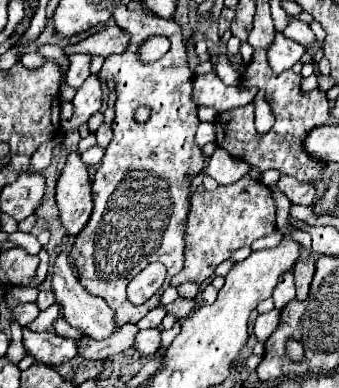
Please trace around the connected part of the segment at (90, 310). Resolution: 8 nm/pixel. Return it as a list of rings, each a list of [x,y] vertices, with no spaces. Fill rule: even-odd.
[[[60,252],[54,262],[52,262],[52,292],[56,294],[56,302],[60,304],[62,308],[62,314],[66,316],[66,320],[70,320],[70,326],[86,332],[90,338],[94,340],[104,340],[108,338],[110,334],[116,332],[116,324],[114,324],[114,312],[112,308],[102,300],[102,298],[96,298],[96,296],[90,296],[78,282],[74,270],[72,270],[72,264],[70,264],[70,258],[66,252]]]

